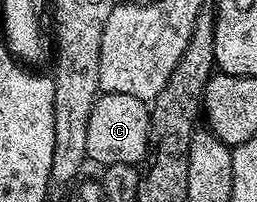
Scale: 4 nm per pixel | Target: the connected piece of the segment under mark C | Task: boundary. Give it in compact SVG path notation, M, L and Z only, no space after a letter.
M110 94L97 96L87 121L86 149L88 159L100 167L110 164L139 164L146 156L149 137L149 104L129 94Z

